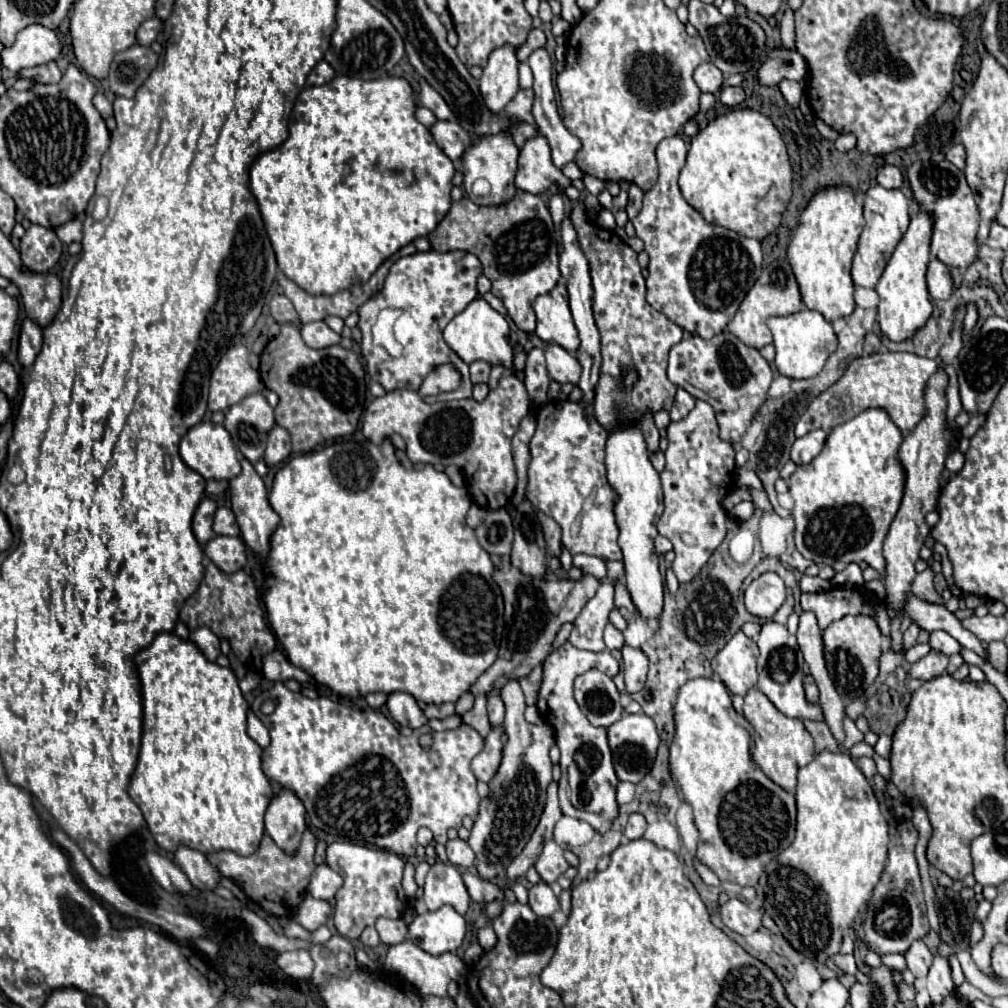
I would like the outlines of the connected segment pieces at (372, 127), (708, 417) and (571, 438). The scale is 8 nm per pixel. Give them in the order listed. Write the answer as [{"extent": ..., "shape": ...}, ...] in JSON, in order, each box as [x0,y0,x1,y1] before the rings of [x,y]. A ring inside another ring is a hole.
[{"extent":[250,76,454,294],"shape":[[[336,76],[332,78],[332,82],[324,86],[308,86],[298,94],[294,102],[294,110],[290,114],[288,140],[282,146],[260,154],[256,162],[252,164],[250,190],[256,196],[258,206],[262,210],[262,218],[266,222],[266,230],[270,234],[270,242],[276,252],[278,268],[308,294],[336,294],[338,290],[346,290],[346,286],[350,286],[350,282],[356,282],[358,278],[366,282],[386,258],[396,254],[402,246],[410,244],[414,238],[428,236],[438,226],[438,222],[444,218],[444,212],[440,212],[440,206],[446,206],[446,212],[450,210],[454,164],[434,144],[430,130],[416,120],[414,112],[416,112],[414,92],[406,78],[390,76],[390,78],[378,78],[378,80],[360,80],[360,78],[350,78],[350,76]]]},{"extent":[658,400,736,582],"shape":[[[696,400],[694,410],[684,420],[670,422],[668,448],[664,454],[666,466],[660,472],[664,514],[658,520],[658,532],[674,544],[676,558],[672,562],[672,570],[678,582],[690,582],[728,532],[728,512],[722,508],[722,500],[726,492],[732,490],[736,452],[730,442],[718,438],[714,408],[704,400]]]},{"extent":[526,402,622,560],"shape":[[[550,402],[546,404],[538,416],[536,434],[530,442],[532,462],[528,468],[528,488],[526,498],[532,506],[554,518],[562,528],[562,542],[570,550],[570,554],[592,554],[604,560],[622,560],[622,552],[618,546],[618,526],[614,520],[614,502],[616,494],[606,480],[604,466],[604,446],[606,446],[606,430],[592,418],[586,422],[586,414],[580,402]]]}]

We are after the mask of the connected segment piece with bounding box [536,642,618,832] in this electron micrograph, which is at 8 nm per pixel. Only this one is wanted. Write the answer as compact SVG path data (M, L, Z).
M570 642L560 646L544 662L544 676L542 676L542 686L540 686L536 706L540 712L544 712L544 720L556 728L556 736L558 736L556 744L560 750L561 768L558 798L562 813L589 823L598 832L606 832L611 828L612 820L618 816L618 802L616 802L618 778L612 766L606 728L592 726L588 718L580 712L572 696L574 678L594 666L604 666L604 672L608 676L618 674L618 662L610 656L608 650L588 652L588 650L574 648Z

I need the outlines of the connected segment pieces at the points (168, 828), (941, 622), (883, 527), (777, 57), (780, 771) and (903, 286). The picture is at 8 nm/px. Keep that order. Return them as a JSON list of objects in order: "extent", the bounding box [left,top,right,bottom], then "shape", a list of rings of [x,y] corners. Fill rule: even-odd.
[{"extent":[130,632,272,856],"shape":[[[162,632],[156,636],[156,640],[142,652],[138,652],[134,656],[134,664],[140,676],[140,692],[142,692],[142,708],[144,708],[144,724],[142,724],[142,746],[140,746],[140,758],[138,758],[138,766],[134,770],[132,782],[130,782],[130,796],[132,800],[140,806],[146,826],[152,832],[156,844],[166,850],[166,852],[174,852],[180,844],[188,846],[188,848],[196,848],[200,852],[214,852],[214,850],[232,850],[240,856],[250,856],[256,852],[262,834],[264,834],[264,812],[266,806],[270,804],[272,798],[272,786],[266,778],[266,774],[262,772],[262,762],[260,762],[260,754],[262,748],[246,734],[246,710],[248,710],[248,702],[244,700],[240,688],[238,688],[238,680],[234,676],[234,672],[230,668],[222,668],[216,662],[210,662],[192,640],[182,640],[178,638],[174,632]]]},{"extent":[904,594,988,660],"shape":[[[912,594],[908,596],[908,602],[906,602],[906,608],[904,612],[912,618],[912,622],[916,622],[920,628],[928,630],[928,632],[934,632],[934,630],[944,630],[948,632],[952,638],[956,638],[960,642],[960,646],[976,652],[978,656],[982,656],[984,660],[988,660],[988,652],[982,648],[982,642],[972,634],[968,632],[960,620],[948,612],[946,606],[942,604],[930,604],[930,602],[922,602],[918,598],[914,598]]]},{"extent":[788,408,906,578],"shape":[[[868,408],[856,418],[836,426],[824,450],[812,464],[796,468],[788,480],[794,498],[796,548],[814,564],[832,566],[836,560],[868,562],[884,578],[882,542],[904,494],[906,472],[898,460],[902,430],[886,410]]]},{"extent":[758,48,808,86],"shape":[[[780,48],[780,50],[772,50],[768,58],[762,60],[762,66],[758,70],[758,80],[766,86],[774,86],[782,78],[800,82],[806,72],[808,72],[808,64],[796,50]]]},{"extent":[744,688,814,792],"shape":[[[752,688],[744,698],[744,716],[754,728],[754,752],[752,758],[760,766],[760,770],[782,786],[786,792],[794,792],[798,768],[806,766],[810,758],[814,758],[814,742],[810,732],[804,728],[800,718],[784,716],[758,688]]]},{"extent":[876,210,934,342],"shape":[[[920,210],[916,216],[912,216],[908,232],[898,242],[876,286],[876,292],[880,296],[878,324],[882,334],[886,334],[894,342],[902,342],[910,338],[910,334],[914,334],[918,326],[924,326],[926,318],[930,318],[932,314],[932,302],[926,288],[926,266],[928,266],[928,254],[930,254],[932,224],[934,224],[934,216],[928,214],[926,210]]]}]

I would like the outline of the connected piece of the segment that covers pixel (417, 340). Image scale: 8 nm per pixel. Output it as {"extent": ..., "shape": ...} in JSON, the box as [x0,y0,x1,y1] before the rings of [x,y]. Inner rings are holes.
{"extent":[356,250,482,400],"shape":[[[428,250],[428,252],[416,252],[416,254],[412,254],[412,256],[404,256],[404,258],[398,258],[394,264],[392,264],[392,268],[390,268],[390,272],[388,272],[388,276],[386,276],[386,282],[384,282],[384,286],[382,286],[382,290],[376,294],[376,296],[372,296],[368,302],[364,302],[358,310],[356,310],[356,314],[358,314],[358,328],[360,328],[360,332],[362,332],[362,356],[364,356],[364,360],[366,360],[366,370],[368,370],[368,374],[370,374],[370,378],[374,380],[374,382],[378,382],[378,384],[382,384],[388,392],[392,392],[392,390],[398,390],[398,388],[406,388],[406,390],[418,390],[420,388],[420,384],[424,382],[424,378],[434,370],[434,368],[438,368],[438,366],[442,366],[442,364],[452,364],[457,370],[462,374],[462,382],[460,382],[460,386],[458,389],[454,391],[454,400],[466,399],[472,397],[472,389],[473,384],[470,379],[469,373],[469,365],[466,364],[457,354],[454,354],[448,346],[446,346],[446,342],[444,342],[444,338],[442,338],[442,330],[444,330],[444,326],[456,316],[456,314],[460,314],[476,296],[478,296],[478,290],[476,290],[476,280],[478,280],[478,276],[482,274],[482,264],[480,264],[480,260],[474,256],[474,254],[470,254],[470,252],[464,252],[464,250],[454,250],[454,252],[436,252],[436,250]],[[384,310],[400,310],[400,316],[396,316],[396,320],[392,322],[392,334],[394,334],[394,338],[396,338],[396,342],[400,344],[400,346],[404,346],[404,352],[400,354],[400,356],[390,356],[384,348],[380,348],[380,346],[374,346],[372,344],[372,334],[370,334],[370,328],[372,328],[372,324],[374,324],[374,320],[378,322],[378,318],[380,318],[380,314],[384,312]]]}

